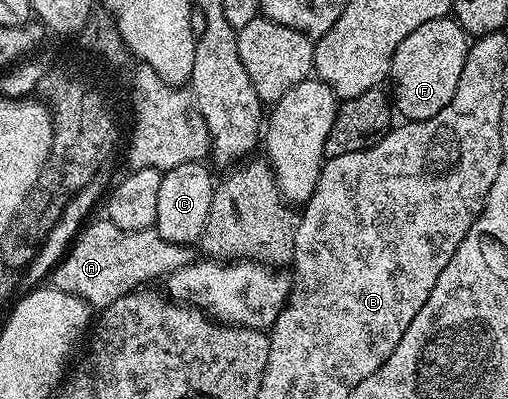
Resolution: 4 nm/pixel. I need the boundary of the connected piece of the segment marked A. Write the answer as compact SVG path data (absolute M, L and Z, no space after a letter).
M101 219L92 225L86 224L77 234L76 240L69 246L68 252L51 274L51 285L59 291L69 292L73 296L88 302L93 307L110 305L115 299L134 292L138 287L143 287L147 281L153 281L156 277L168 279L175 271L193 264L195 260L193 245L176 245L167 243L163 235L157 233L156 228L144 229L143 231L123 231L115 227L107 219Z

